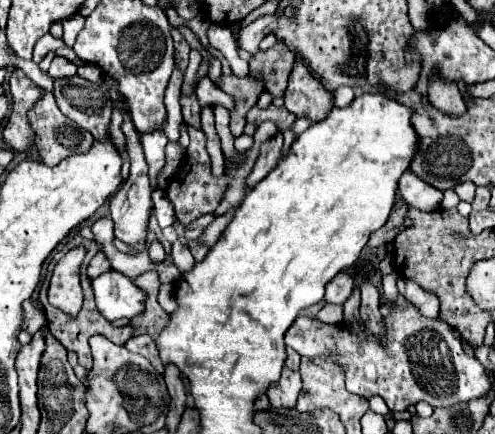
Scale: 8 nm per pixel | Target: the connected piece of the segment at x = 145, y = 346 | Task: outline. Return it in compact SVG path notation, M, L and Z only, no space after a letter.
M138 336L138 338L132 338L126 342L126 348L130 352L136 352L136 354L142 354L146 358L150 358L159 374L164 374L165 368L159 358L158 348L154 344L154 340L150 336Z

